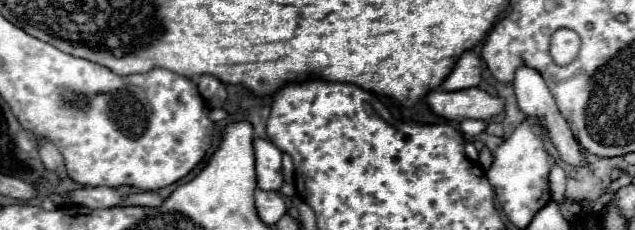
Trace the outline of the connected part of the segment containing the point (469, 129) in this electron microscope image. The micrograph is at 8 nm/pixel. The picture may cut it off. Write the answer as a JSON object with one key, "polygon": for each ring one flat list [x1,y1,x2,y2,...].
{"polygon":[[462,120,460,122,460,128,466,136,476,136,480,134,482,130,486,130,486,124,482,120]]}

